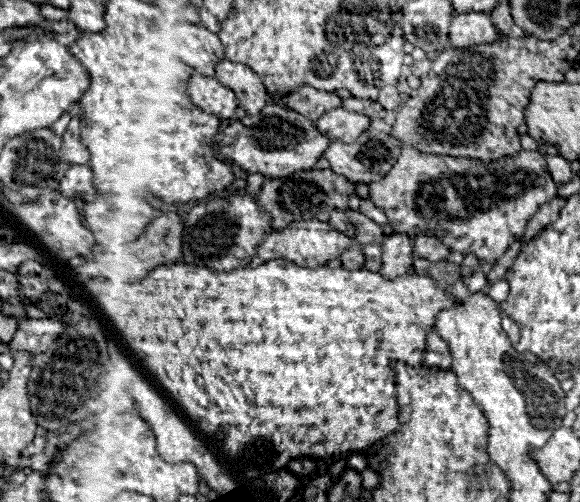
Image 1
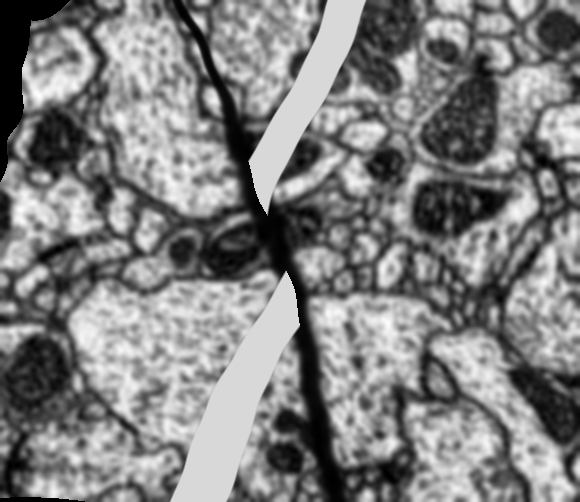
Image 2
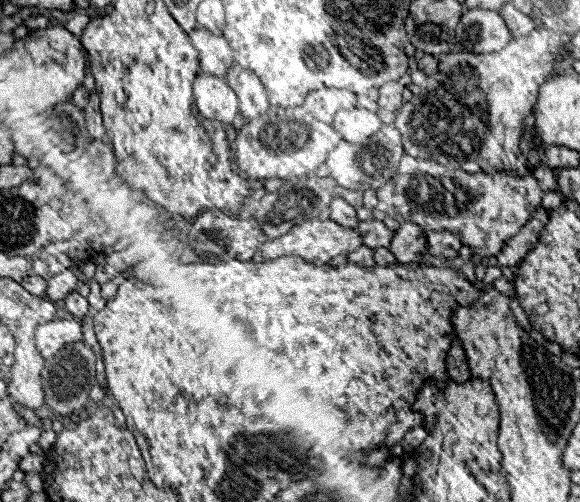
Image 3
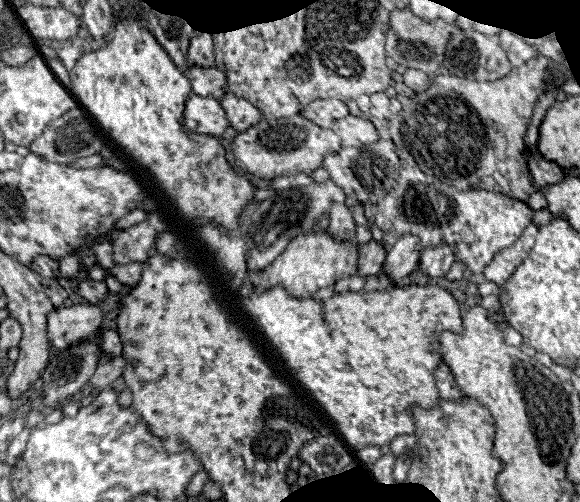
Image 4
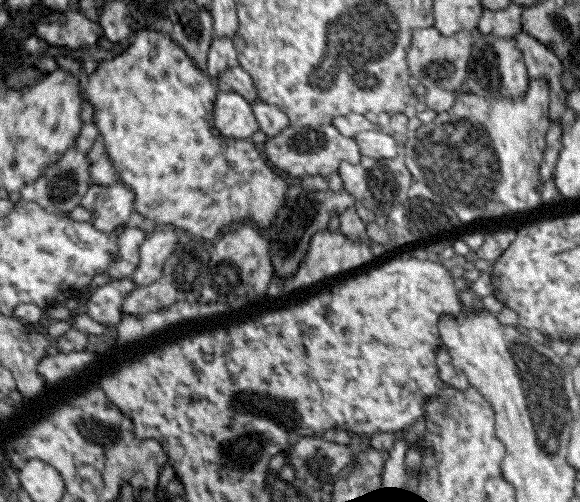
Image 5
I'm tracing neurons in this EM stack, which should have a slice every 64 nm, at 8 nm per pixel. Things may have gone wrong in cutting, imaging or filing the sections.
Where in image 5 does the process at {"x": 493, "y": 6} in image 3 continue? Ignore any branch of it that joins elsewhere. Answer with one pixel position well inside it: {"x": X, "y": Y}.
{"x": 506, "y": 23}

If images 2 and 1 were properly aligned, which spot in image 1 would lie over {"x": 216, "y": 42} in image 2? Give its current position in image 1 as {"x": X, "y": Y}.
{"x": 234, "y": 35}

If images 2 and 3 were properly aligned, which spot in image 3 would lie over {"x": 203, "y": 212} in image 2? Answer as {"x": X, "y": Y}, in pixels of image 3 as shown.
{"x": 184, "y": 206}

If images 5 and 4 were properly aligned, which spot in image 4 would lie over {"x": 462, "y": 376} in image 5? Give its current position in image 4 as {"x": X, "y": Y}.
{"x": 466, "y": 397}

